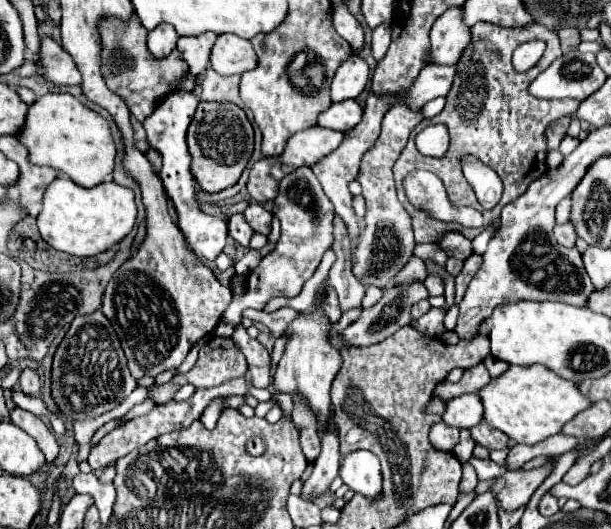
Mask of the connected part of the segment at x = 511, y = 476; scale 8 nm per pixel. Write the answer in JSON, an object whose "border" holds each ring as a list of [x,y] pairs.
{"border":[[[543,465],[543,467],[537,467],[537,469],[531,469],[531,471],[507,471],[503,475],[505,479],[505,487],[495,495],[497,503],[499,503],[499,509],[511,513],[523,505],[529,503],[533,491],[545,481],[545,477],[551,473],[551,465]]]}

